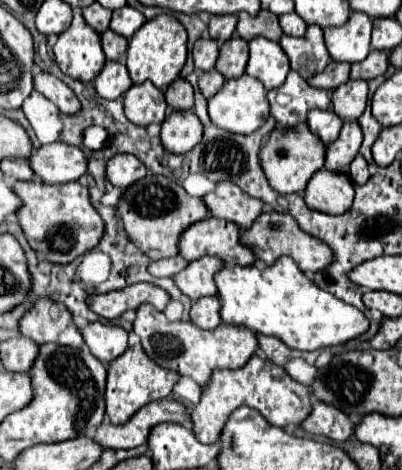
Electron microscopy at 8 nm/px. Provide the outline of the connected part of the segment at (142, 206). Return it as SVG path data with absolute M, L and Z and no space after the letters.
M147 175L133 187L123 189L123 195L117 203L117 215L123 223L127 239L145 253L151 261L161 257L177 255L177 241L183 229L191 223L207 217L207 207L199 197L189 195L179 183L163 175Z

